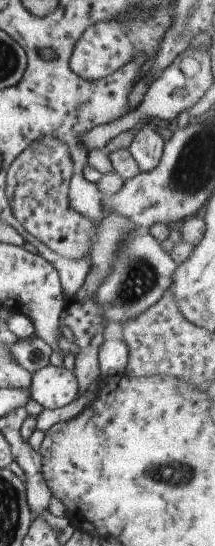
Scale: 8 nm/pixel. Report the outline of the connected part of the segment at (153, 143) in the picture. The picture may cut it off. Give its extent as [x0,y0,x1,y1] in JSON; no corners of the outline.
[128,118,164,172]

